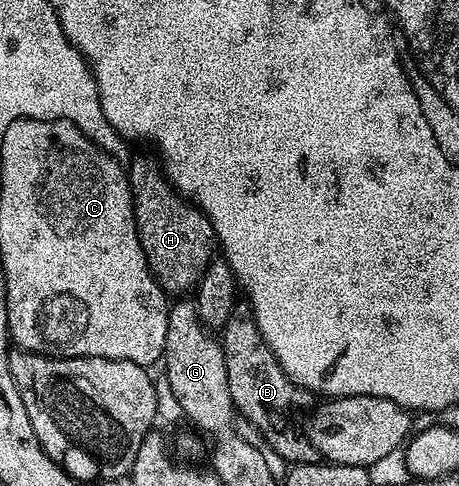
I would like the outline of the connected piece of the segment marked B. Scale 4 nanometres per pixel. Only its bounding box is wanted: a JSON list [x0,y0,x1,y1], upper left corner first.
[221,301,320,464]

